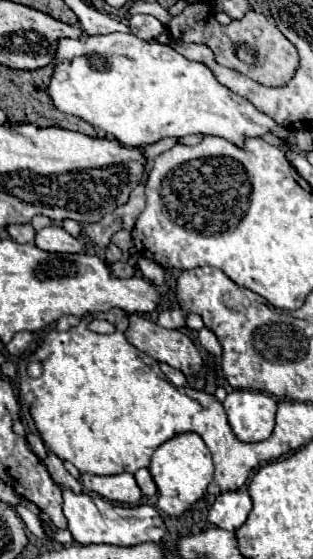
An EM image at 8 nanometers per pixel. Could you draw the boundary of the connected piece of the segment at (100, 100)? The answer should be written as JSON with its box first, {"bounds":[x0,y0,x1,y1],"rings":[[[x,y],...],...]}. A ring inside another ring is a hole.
{"bounds":[49,32,291,148],"rings":[[[121,32],[99,38],[83,34],[77,40],[59,40],[57,64],[51,78],[49,94],[53,98],[53,104],[61,112],[83,118],[97,130],[109,132],[123,146],[131,148],[145,148],[149,144],[159,142],[161,138],[181,138],[189,134],[219,136],[243,148],[243,142],[247,138],[261,138],[267,132],[277,134],[281,140],[287,140],[287,136],[291,134],[289,128],[277,124],[273,118],[259,112],[247,98],[219,84],[205,64],[187,60],[167,44],[163,46],[157,42],[145,42],[133,34]]]}

